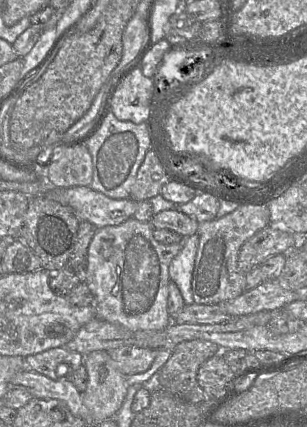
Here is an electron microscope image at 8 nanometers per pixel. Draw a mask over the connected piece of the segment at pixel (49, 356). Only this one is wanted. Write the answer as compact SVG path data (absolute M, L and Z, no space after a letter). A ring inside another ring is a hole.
M56 347L25 357L23 371L35 371L55 381L66 381L83 362L84 355L81 353Z

